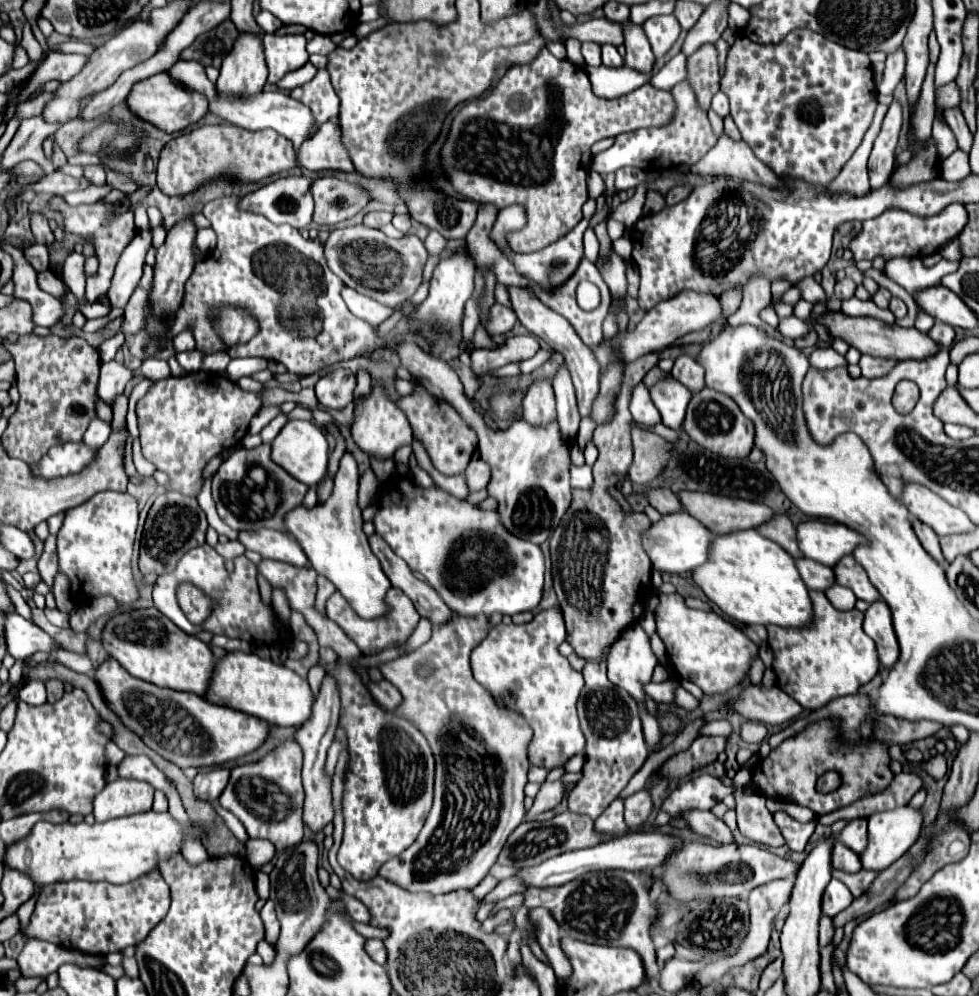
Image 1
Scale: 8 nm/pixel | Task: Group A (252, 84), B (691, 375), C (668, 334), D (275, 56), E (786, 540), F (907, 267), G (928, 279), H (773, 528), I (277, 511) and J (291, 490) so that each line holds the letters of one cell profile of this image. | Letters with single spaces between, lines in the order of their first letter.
A
B
C
D
E H
F G
I J

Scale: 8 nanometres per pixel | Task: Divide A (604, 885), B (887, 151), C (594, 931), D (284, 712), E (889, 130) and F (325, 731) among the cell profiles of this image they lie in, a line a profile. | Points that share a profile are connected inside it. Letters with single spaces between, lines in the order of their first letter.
A C
B E
D
F

